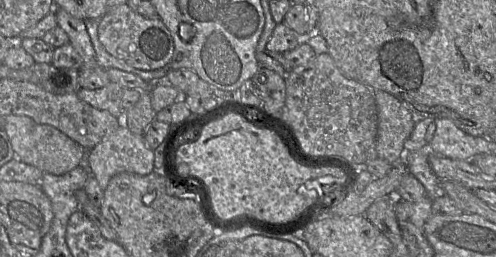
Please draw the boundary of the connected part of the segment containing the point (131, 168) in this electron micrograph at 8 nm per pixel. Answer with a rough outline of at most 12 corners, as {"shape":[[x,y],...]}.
{"shape":[[123,123],[86,152],[103,190],[119,173],[152,173],[154,150]]}

